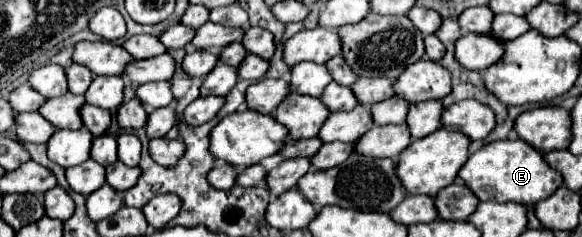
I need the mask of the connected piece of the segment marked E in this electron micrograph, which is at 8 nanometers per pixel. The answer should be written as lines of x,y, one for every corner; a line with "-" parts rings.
500,140
484,144
480,150
470,154
458,176
478,196
478,200
518,204
536,204
552,196
552,192
556,192
556,188
562,184
560,172
552,170
544,162
542,152
536,152
524,140

